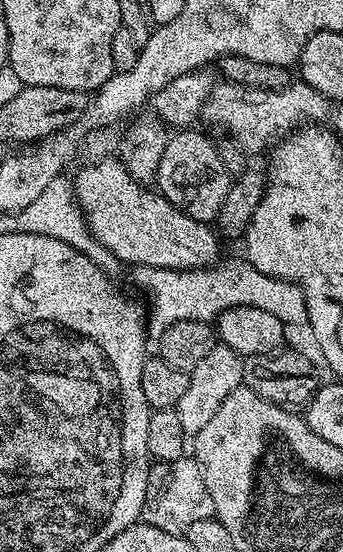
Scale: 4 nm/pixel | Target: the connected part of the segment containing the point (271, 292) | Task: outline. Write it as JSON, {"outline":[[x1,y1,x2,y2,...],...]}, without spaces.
{"outline":[[238,256,230,260,221,259,206,268,191,268,176,271,169,268,135,267,134,280,138,287,148,292,150,306,146,314,146,326,153,337,158,338,176,322,207,320,209,322,234,306,253,306,269,311,285,326,305,327,308,323,305,295,297,284,278,280,262,274,247,259]]}

